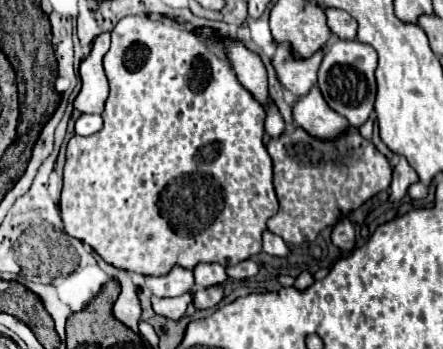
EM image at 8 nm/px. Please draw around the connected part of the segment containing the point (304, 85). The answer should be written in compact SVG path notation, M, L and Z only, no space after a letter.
M281 43L273 57L275 73L285 91L295 95L297 99L307 95L317 85L317 69L323 61L325 49L319 49L309 59L295 59L291 57L291 45Z

